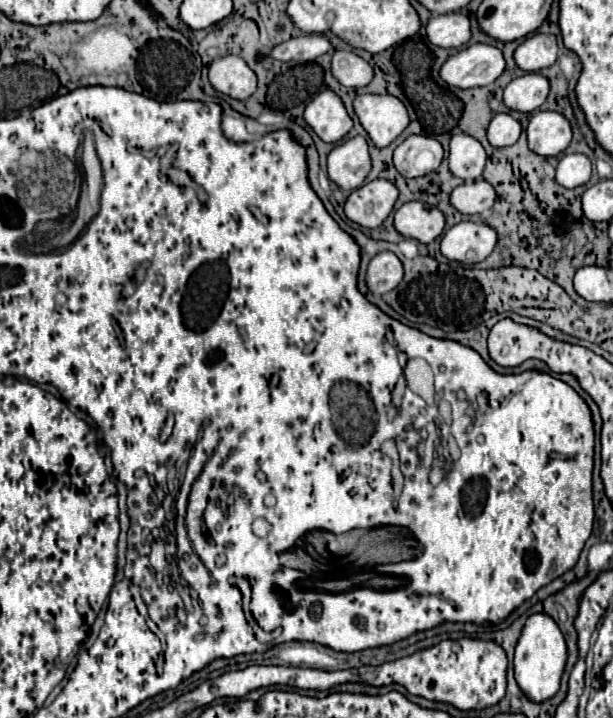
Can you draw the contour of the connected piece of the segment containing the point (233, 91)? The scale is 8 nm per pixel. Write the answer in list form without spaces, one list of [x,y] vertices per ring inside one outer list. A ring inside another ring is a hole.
[[[238,56],[218,58],[210,64],[210,82],[212,86],[238,100],[250,98],[258,88],[258,78],[254,70]]]

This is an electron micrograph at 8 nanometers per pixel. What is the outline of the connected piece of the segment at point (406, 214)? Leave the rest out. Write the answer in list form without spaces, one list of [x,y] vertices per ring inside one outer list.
[[[414,200],[414,202],[406,202],[402,208],[396,210],[394,226],[402,236],[416,238],[428,244],[444,232],[446,216],[436,206]]]

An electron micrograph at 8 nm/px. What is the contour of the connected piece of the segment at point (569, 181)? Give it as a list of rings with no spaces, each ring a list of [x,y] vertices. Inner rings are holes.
[[[576,152],[566,154],[560,158],[560,164],[556,168],[556,182],[564,188],[578,188],[586,184],[592,176],[592,162],[588,156]]]

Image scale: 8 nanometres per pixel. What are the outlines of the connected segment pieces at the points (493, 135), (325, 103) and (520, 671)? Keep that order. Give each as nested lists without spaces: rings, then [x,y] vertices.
[[[496,114],[488,126],[488,142],[496,148],[514,144],[522,134],[522,124],[510,114]]]
[[[332,90],[320,92],[306,106],[304,118],[324,142],[336,142],[344,138],[354,126],[354,120],[346,112],[342,98]]]
[[[546,612],[528,616],[514,652],[514,674],[522,692],[534,702],[544,702],[546,698],[552,698],[560,688],[564,664],[566,664],[566,642],[558,624]]]

